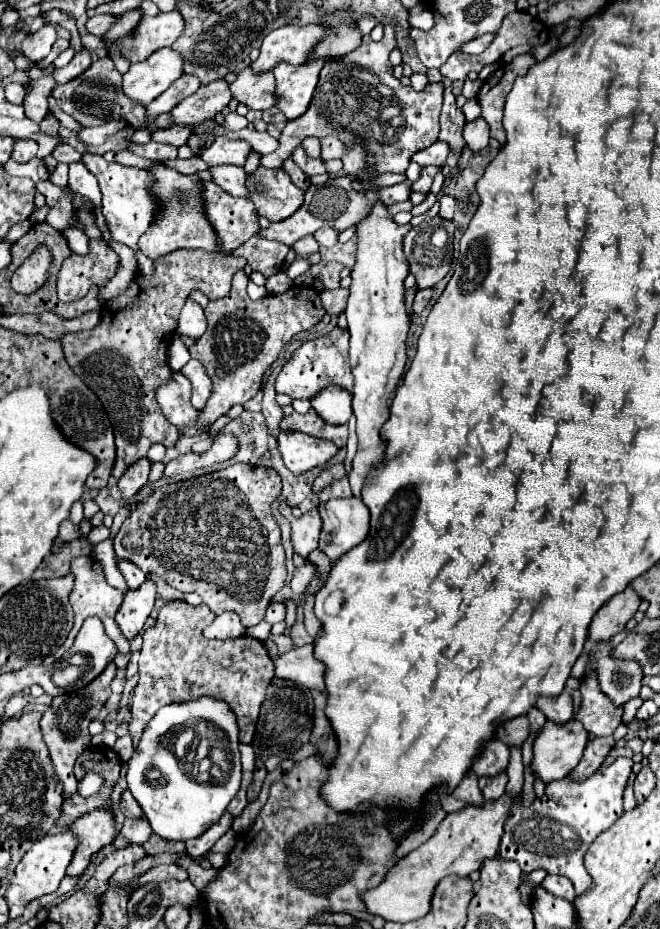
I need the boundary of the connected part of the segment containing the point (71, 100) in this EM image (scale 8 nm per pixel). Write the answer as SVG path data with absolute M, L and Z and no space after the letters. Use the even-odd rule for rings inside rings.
M109 57L97 59L83 75L79 75L77 79L69 81L67 85L57 85L53 89L53 97L59 101L59 107L65 109L75 109L73 117L83 125L83 127L93 127L93 125L101 125L105 123L109 117L119 117L127 123L131 123L134 128L134 134L131 139L137 144L146 144L151 140L153 132L162 129L165 125L171 125L170 113L160 115L159 119L153 125L147 125L147 115L145 115L145 107L133 103L121 89L121 75L117 73L113 61Z

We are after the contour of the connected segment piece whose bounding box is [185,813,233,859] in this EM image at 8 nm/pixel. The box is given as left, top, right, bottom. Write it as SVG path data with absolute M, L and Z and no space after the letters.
M225 813L225 815L219 819L219 823L215 823L213 827L209 827L209 831L203 833L199 839L187 841L187 843L185 843L185 853L187 853L191 859L197 859L197 857L205 855L205 853L217 843L217 839L219 839L227 829L231 829L231 825L233 825L233 819L231 819L229 813Z

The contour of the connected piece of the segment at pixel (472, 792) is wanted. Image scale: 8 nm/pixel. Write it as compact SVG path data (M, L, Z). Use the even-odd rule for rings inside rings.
M469 771L465 775L465 779L459 783L459 787L453 793L441 795L441 807L445 813L453 813L453 811L459 811L469 805L479 807L483 803L485 803L485 799L477 787L477 777L473 775L473 771Z

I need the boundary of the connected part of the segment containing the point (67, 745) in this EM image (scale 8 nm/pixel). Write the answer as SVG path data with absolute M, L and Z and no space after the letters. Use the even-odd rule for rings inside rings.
M111 663L111 665L99 675L99 679L91 681L87 687L79 689L77 693L71 691L71 693L65 693L65 695L55 697L53 703L51 703L51 707L43 713L43 719L41 719L43 739L45 739L47 747L49 747L55 773L57 773L59 781L63 783L63 797L65 797L65 799L77 791L77 779L75 779L75 775L73 775L73 765L75 765L77 757L83 753L83 749L87 749L89 743L91 743L91 735L89 735L89 731L87 731L87 725L91 723L91 719L97 717L97 713L101 711L101 707L103 707L105 701L109 699L109 695L111 695L109 685L111 685L113 677L115 677L115 665Z

